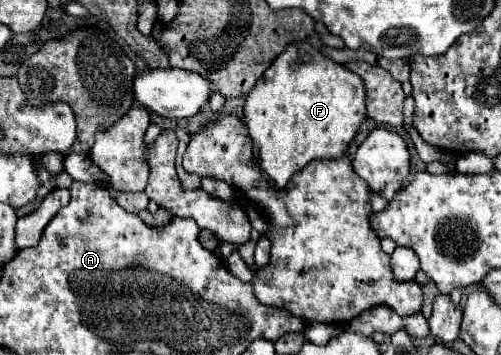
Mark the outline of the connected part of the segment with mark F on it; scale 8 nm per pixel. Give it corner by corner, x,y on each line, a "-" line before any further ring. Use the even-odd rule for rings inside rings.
307,40
293,42
257,80
243,108
255,158
265,174
285,188
295,172
317,158
339,158
367,120
365,82
347,66
333,62

